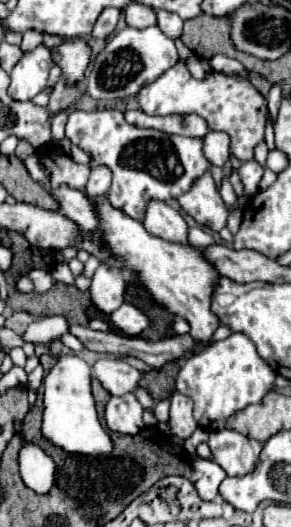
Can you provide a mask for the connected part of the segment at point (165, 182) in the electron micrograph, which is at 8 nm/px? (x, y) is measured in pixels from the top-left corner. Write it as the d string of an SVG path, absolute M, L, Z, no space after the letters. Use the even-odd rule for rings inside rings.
M119 109L73 111L67 123L67 137L93 157L91 165L107 165L113 171L109 201L139 221L145 217L145 205L149 201L167 201L179 197L207 169L213 173L215 183L221 185L223 171L205 159L203 139L167 135L157 129L129 125Z

